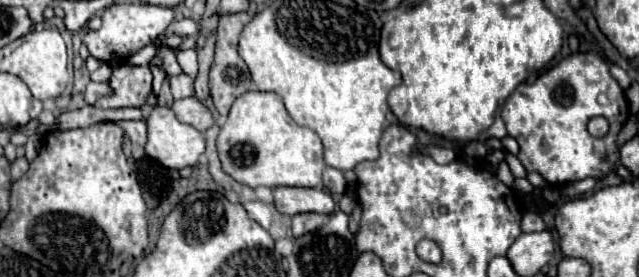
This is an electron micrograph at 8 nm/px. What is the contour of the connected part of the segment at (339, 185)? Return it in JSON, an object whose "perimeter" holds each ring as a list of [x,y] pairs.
{"perimeter":[[[327,168],[325,172],[323,172],[323,184],[325,184],[325,188],[331,192],[331,194],[337,194],[337,196],[341,196],[343,192],[345,192],[345,178],[343,178],[343,174],[339,172],[339,170],[335,170],[335,168]]]}

